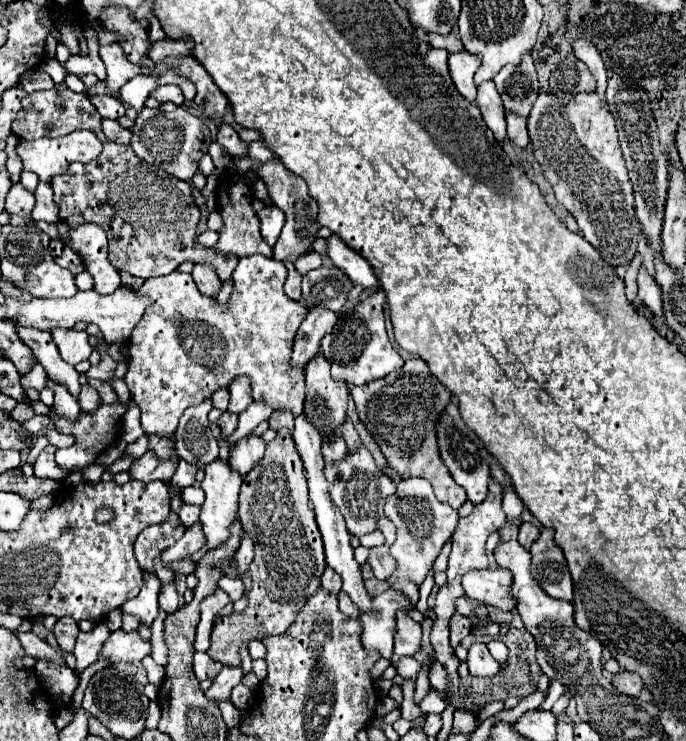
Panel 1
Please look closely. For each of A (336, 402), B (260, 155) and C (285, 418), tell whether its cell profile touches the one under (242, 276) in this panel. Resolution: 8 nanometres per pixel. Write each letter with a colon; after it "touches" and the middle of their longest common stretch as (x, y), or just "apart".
A: touches (305, 390)
B: apart
C: touches (285, 410)

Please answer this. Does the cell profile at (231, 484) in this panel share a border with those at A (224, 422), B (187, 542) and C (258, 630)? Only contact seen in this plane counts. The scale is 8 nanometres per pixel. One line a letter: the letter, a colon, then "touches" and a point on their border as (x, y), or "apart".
A: apart
B: touches (203, 532)
C: touches (238, 497)

